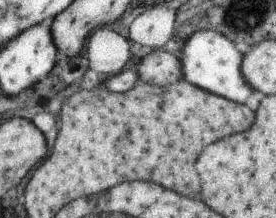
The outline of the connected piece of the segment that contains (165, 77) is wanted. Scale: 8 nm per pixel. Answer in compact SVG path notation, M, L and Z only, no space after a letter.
M154 49L154 52L142 57L136 66L138 78L146 84L168 86L183 76L181 60L162 49Z

